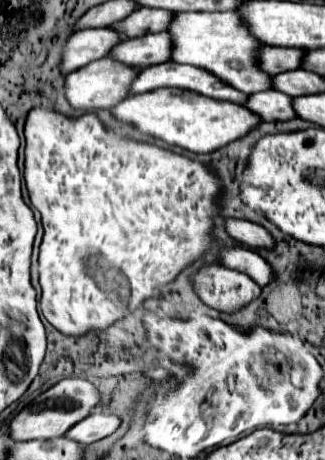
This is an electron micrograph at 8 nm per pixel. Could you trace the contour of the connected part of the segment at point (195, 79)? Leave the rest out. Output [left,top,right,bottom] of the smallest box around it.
[130,61,248,103]

